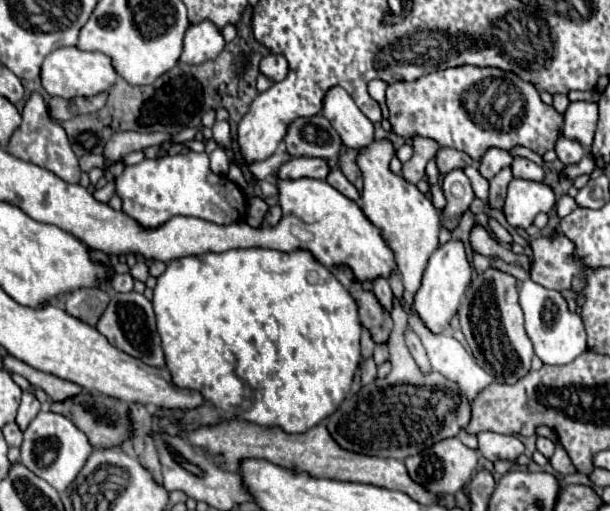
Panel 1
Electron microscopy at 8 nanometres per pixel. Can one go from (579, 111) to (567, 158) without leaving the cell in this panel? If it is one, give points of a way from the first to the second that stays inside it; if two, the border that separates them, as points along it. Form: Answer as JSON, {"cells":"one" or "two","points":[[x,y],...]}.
{"cells":"two","points":[[561,135],[564,138],[571,139],[571,141],[576,141],[577,143],[580,143],[584,148],[586,148],[587,151]]}

